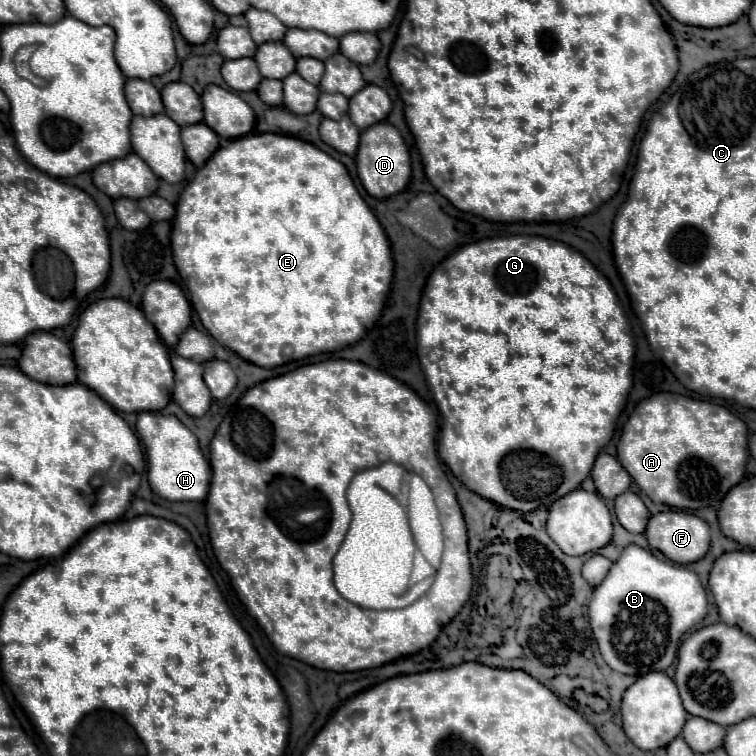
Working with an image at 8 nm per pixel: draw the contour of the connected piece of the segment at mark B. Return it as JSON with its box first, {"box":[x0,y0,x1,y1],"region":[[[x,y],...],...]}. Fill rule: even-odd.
{"box":[588,545,708,675],"region":[[[628,545],[588,603],[592,633],[604,661],[624,675],[666,671],[678,653],[682,635],[708,613],[706,591],[698,575],[676,563],[660,561],[650,551]]]}

